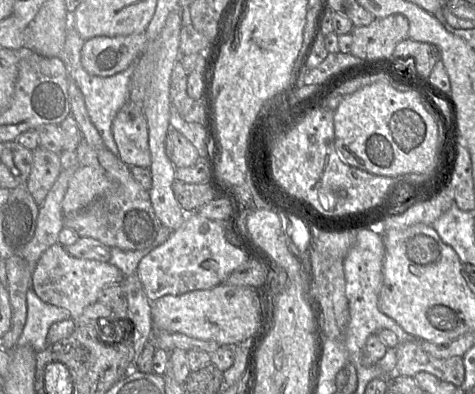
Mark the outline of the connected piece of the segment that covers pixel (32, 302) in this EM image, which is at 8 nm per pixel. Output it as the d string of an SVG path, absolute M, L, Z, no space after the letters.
M29 288L26 294L27 317L25 326L16 346L30 345L36 352L47 346L47 334L50 326L58 321L69 319L67 309L45 303Z

